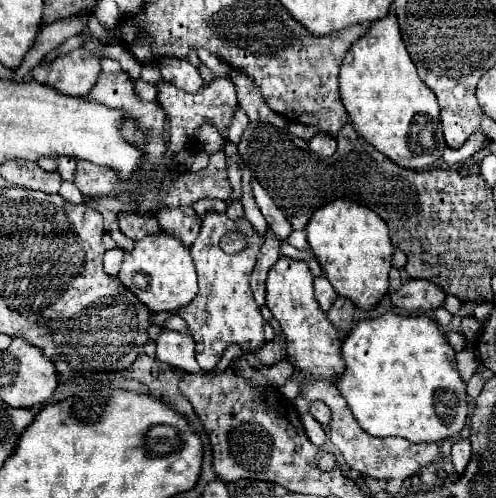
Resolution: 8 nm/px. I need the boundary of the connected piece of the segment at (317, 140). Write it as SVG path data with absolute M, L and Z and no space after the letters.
M319 134L319 136L315 136L315 138L309 140L309 146L311 146L311 150L313 150L315 154L319 154L319 156L331 156L331 154L335 152L335 148L337 148L337 142L335 142L333 136Z

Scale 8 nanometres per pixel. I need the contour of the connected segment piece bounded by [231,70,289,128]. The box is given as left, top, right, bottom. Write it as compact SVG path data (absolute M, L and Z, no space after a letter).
M231 70L231 80L237 88L237 100L239 100L239 106L247 112L249 120L263 120L263 122L269 122L273 126L279 126L279 128L285 128L289 124L289 120L281 114L275 114L263 100L261 92L253 86L249 86L249 78L239 74L237 70Z

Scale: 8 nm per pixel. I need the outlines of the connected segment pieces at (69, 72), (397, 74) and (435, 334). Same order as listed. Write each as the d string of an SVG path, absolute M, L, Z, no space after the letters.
M77 48L51 62L39 62L29 76L65 96L85 96L99 76L99 58Z
M393 12L371 22L367 34L347 50L341 64L339 90L349 120L359 136L363 136L395 164L421 170L441 158L447 144L441 132L437 98L421 82L413 60L405 52L397 16Z
M387 312L379 318L359 320L341 344L345 370L335 376L335 388L345 398L355 420L371 436L401 436L411 442L439 442L465 426L467 394L455 370L455 350L431 316L401 316Z

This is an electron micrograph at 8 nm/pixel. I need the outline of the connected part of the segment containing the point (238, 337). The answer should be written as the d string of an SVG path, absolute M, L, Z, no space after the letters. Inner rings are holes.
M209 212L203 218L201 232L191 246L191 256L195 260L197 276L199 276L199 292L187 306L179 308L177 312L189 324L191 338L195 340L197 362L203 370L213 370L223 350L229 344L239 344L243 352L249 352L253 348L259 348L259 344L265 342L263 338L265 320L249 288L249 276L255 266L261 244L263 244L261 234L255 234L255 228L247 218L231 220L227 218L227 214L221 212ZM229 230L241 230L247 234L249 246L243 252L229 256L219 248L219 238Z

